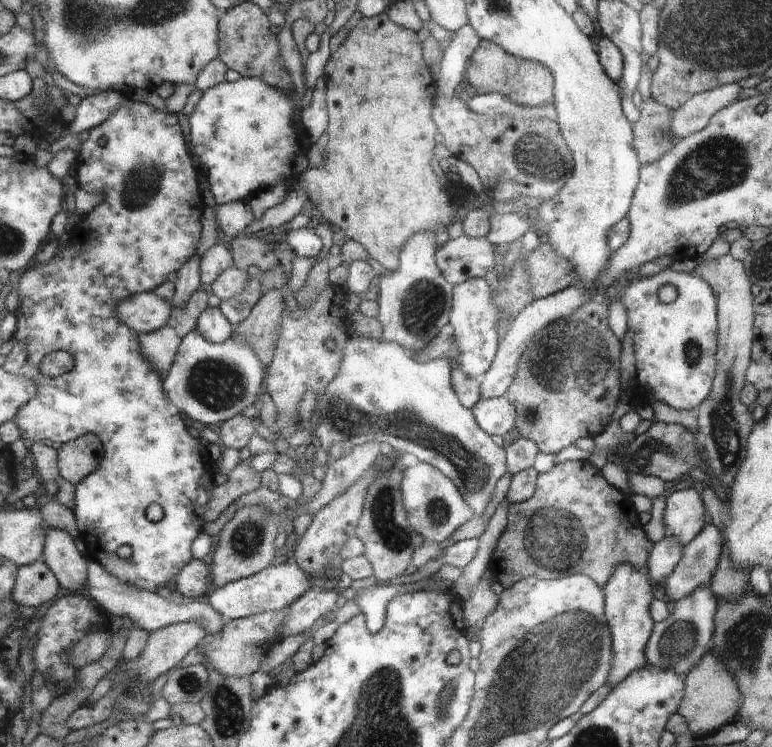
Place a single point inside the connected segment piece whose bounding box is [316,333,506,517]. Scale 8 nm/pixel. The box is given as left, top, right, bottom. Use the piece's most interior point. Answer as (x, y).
(417, 411)

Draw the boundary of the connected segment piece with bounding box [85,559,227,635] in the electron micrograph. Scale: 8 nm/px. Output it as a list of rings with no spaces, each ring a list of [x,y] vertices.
[[[90,559],[89,567],[89,583],[86,584],[86,595],[92,597],[109,614],[126,616],[135,624],[140,624],[150,634],[158,632],[166,626],[186,622],[196,622],[196,624],[204,626],[208,630],[208,635],[222,634],[222,630],[226,628],[227,619],[212,606],[208,599],[193,599],[186,604],[178,604],[173,599],[168,600],[158,593],[148,592],[146,589],[136,588],[133,585],[122,584],[120,578],[110,574],[101,562]]]

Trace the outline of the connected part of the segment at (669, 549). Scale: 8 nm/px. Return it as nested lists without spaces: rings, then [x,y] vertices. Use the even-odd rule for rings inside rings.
[[[665,536],[662,540],[654,545],[654,552],[649,556],[648,573],[650,580],[656,584],[663,584],[674,570],[674,567],[680,562],[682,548],[676,538]]]

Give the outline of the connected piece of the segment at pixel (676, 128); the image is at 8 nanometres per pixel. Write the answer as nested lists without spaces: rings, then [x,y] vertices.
[[[722,84],[721,87],[693,95],[684,106],[672,111],[670,136],[679,140],[702,130],[716,112],[740,100],[741,90],[738,84]]]

